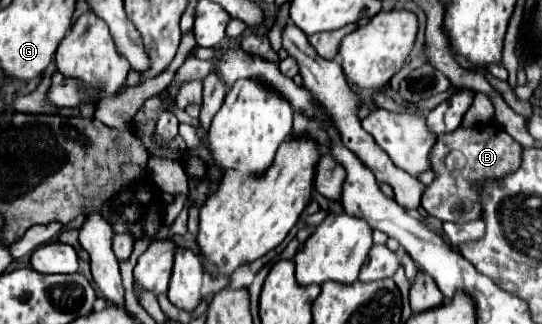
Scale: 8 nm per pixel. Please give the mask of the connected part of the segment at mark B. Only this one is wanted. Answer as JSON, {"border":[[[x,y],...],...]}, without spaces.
{"border":[[[492,123],[480,125],[480,129],[456,129],[456,133],[446,133],[444,137],[438,137],[436,145],[430,153],[430,165],[434,171],[434,181],[426,187],[422,195],[422,207],[428,211],[428,215],[440,219],[440,221],[470,221],[480,217],[480,203],[478,203],[478,185],[480,179],[500,179],[520,167],[520,143],[516,143],[498,123],[496,127]]]}

